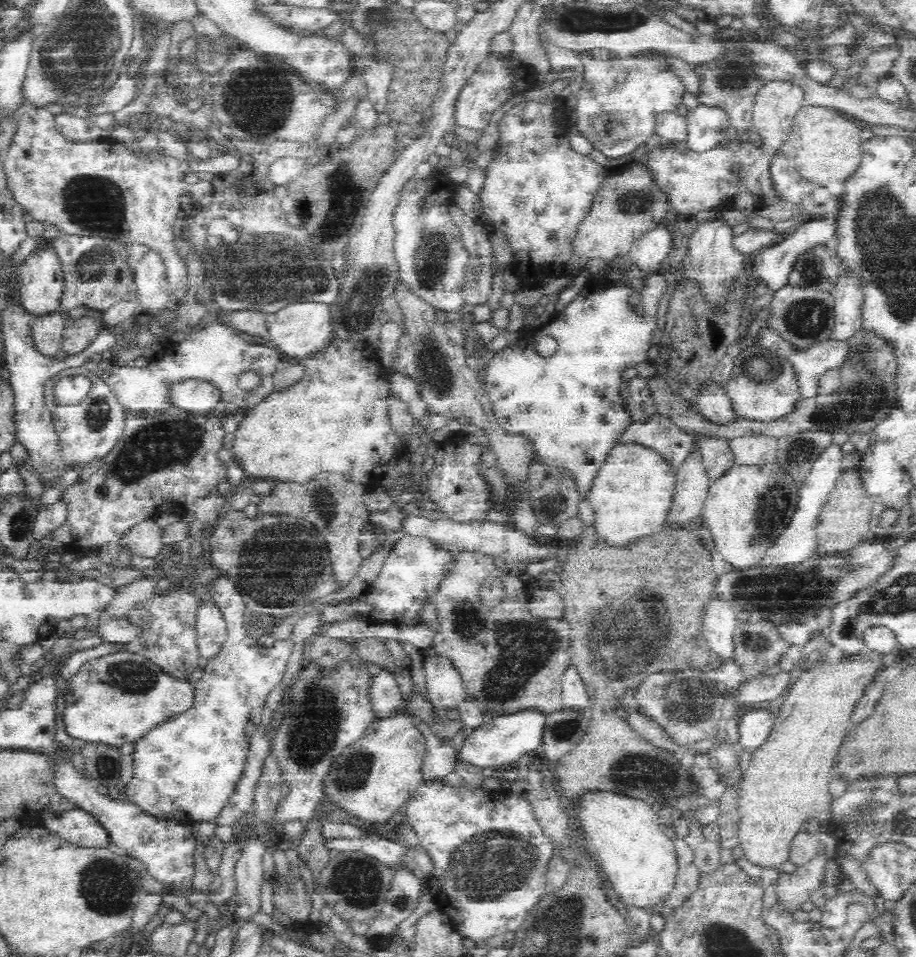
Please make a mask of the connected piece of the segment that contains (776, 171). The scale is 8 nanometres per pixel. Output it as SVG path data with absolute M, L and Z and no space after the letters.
M782 151L772 157L770 173L774 179L776 191L789 205L800 204L804 199L810 197L814 189L810 181L798 174L794 163Z

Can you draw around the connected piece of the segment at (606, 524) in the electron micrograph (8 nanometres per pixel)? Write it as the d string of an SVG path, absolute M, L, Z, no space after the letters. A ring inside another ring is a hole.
M638 444L615 446L592 479L586 494L601 540L624 548L666 528L675 491L676 469L658 452Z

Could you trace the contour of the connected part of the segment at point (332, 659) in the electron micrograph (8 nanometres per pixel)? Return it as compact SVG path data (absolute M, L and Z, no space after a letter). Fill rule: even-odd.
M316 636L307 643L307 658L322 667L336 666L340 661L353 655L353 643Z

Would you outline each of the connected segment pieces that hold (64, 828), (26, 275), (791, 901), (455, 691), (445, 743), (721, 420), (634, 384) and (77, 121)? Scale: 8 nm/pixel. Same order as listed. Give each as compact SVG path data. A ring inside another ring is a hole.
M43 809L36 816L38 827L57 834L62 840L81 847L104 847L109 838L106 831L90 815L81 809L55 812Z
M42 248L17 271L22 309L34 319L59 312L64 293L63 271L55 250Z
M823 849L806 864L796 867L793 873L778 870L776 882L777 898L784 901L786 909L792 914L808 901L812 892L822 888L826 866L832 858Z
M437 656L424 658L422 674L431 702L433 724L452 724L450 710L456 710L467 699L464 681L449 660Z
M415 721L415 727L420 730L425 741L423 779L424 781L440 781L454 770L457 754L454 743L446 737L437 736L428 721Z
M710 382L698 397L698 403L695 405L698 415L710 424L730 426L739 420L731 399L717 384Z
M642 377L622 381L619 388L620 405L630 417L630 423L650 421L656 414L654 403L650 401L649 392Z
M64 112L55 116L55 127L74 143L98 141L111 133L110 128L100 128L93 117L80 118Z

